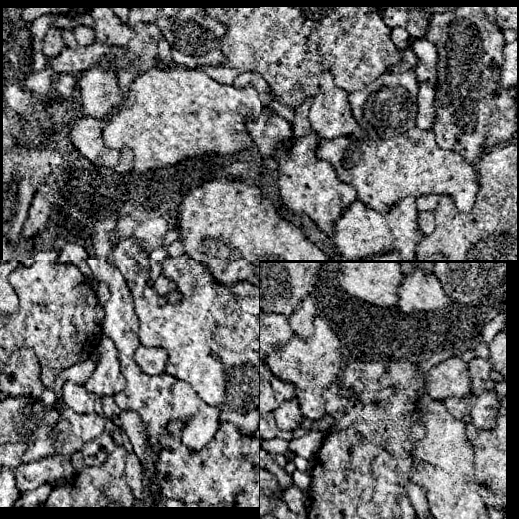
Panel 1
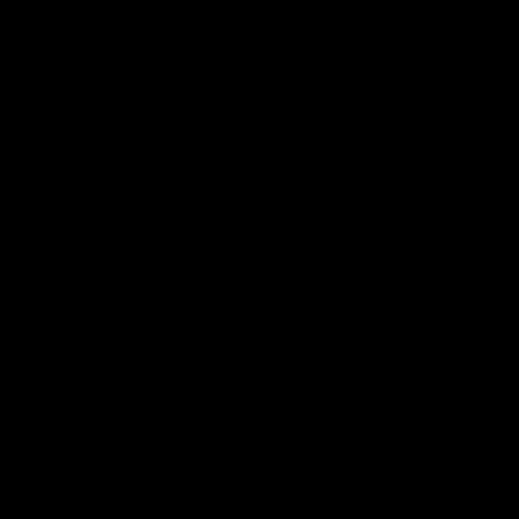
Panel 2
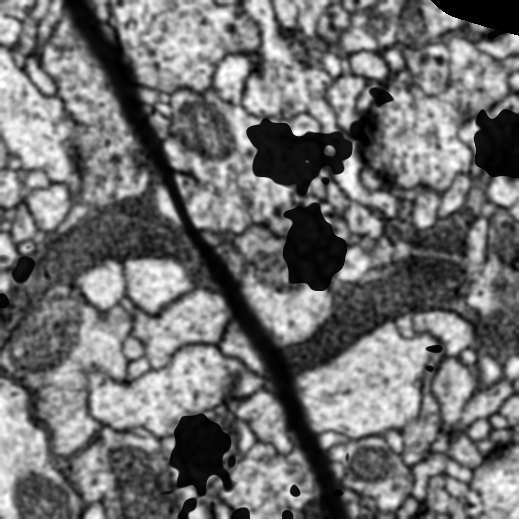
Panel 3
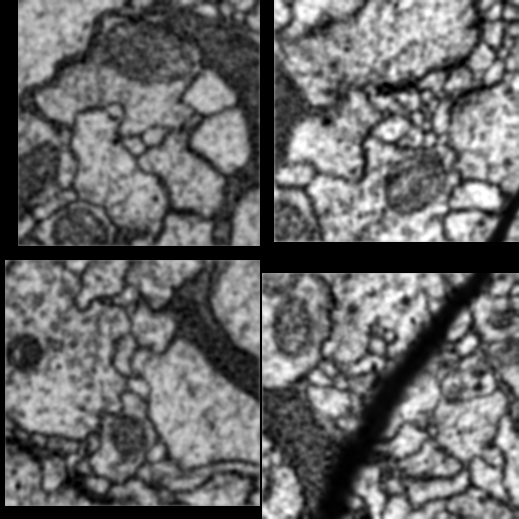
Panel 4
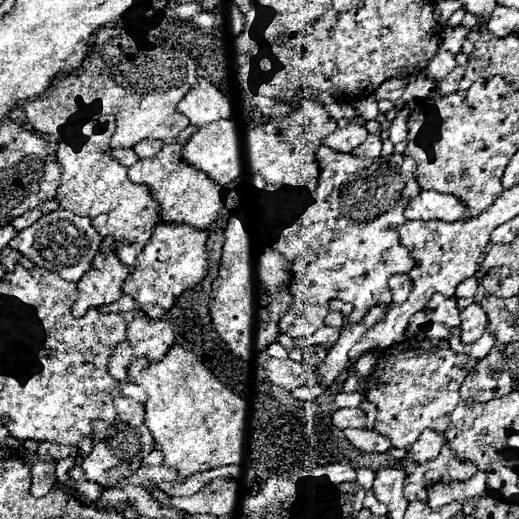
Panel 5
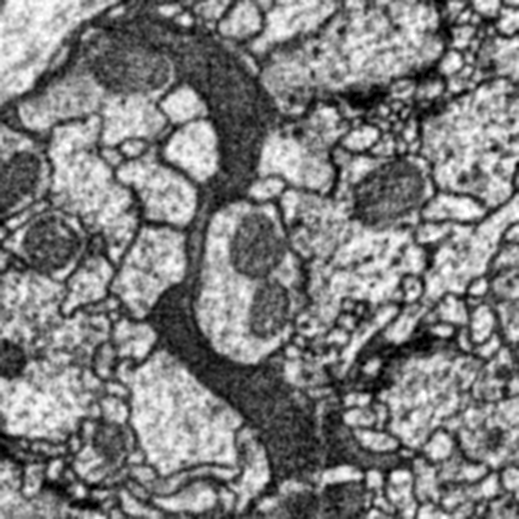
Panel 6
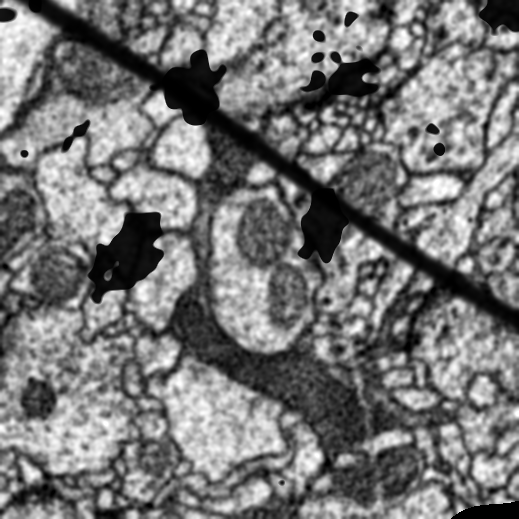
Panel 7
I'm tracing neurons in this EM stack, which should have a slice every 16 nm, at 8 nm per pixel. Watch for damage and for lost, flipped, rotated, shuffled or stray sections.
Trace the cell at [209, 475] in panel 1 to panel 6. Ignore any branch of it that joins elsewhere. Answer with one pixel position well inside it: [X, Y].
[475, 141]

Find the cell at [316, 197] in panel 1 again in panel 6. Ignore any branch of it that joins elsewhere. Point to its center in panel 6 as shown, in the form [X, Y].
[157, 260]

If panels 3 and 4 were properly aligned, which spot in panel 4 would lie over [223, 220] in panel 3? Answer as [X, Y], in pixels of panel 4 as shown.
[330, 218]

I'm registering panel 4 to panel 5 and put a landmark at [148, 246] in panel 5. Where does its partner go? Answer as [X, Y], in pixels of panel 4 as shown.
[159, 236]

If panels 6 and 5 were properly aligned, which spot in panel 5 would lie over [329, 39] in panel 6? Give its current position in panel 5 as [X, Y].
[317, 39]

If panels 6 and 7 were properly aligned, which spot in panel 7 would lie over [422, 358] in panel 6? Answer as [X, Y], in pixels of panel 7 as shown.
[452, 302]

